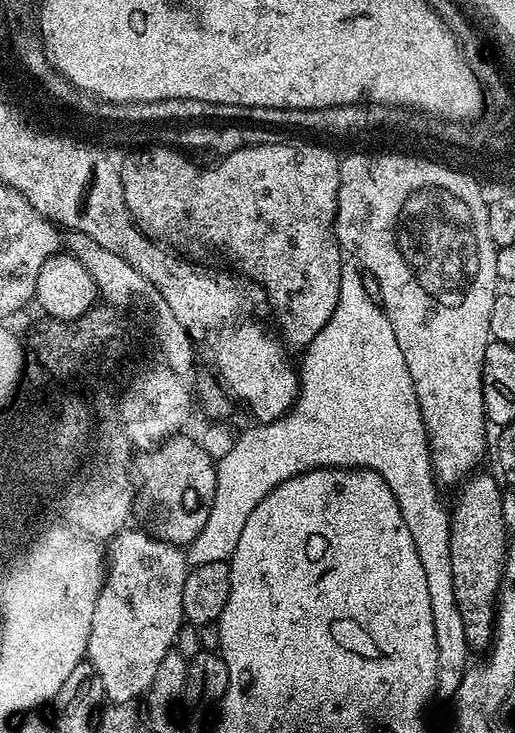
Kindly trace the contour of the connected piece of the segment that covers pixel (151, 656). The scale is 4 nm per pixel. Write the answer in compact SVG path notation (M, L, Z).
M125 530L119 532L107 549L106 575L104 577L104 584L101 586L101 592L98 594L98 600L94 605L94 616L90 625L89 646L86 657L87 663L94 666L98 678L102 678L105 697L107 697L112 704L132 704L136 702L136 699L138 699L140 695L141 699L141 697L151 689L152 683L154 682L154 674L158 674L158 666L162 666L162 658L166 658L166 654L173 651L178 630L185 623L182 592L186 586L186 578L190 571L187 555L185 555L177 545L168 544L166 541L157 539L156 536L149 534L147 531L132 531L133 530Z

